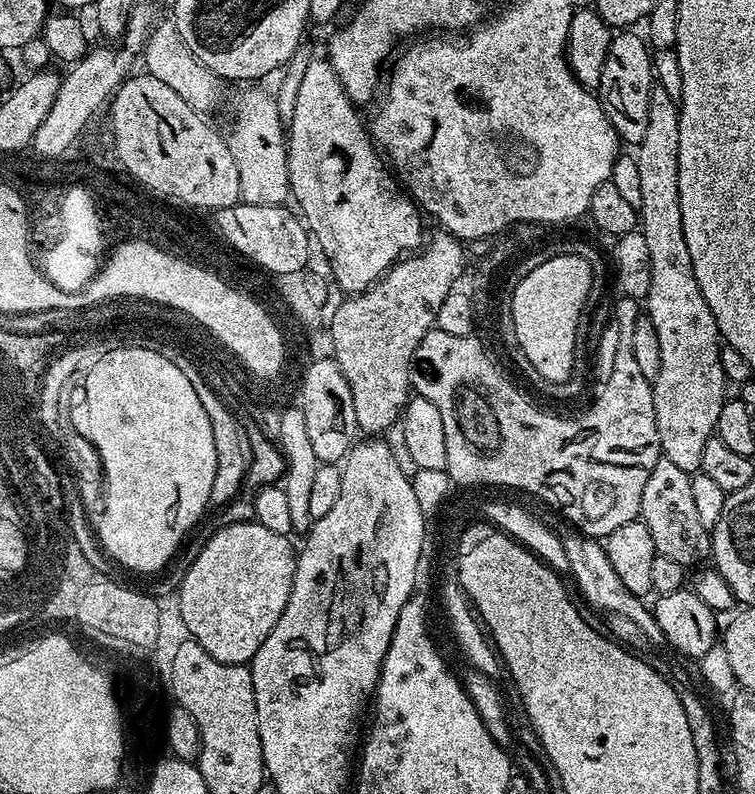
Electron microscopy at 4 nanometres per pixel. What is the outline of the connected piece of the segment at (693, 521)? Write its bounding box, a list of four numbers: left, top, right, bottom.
[639,458,710,570]

